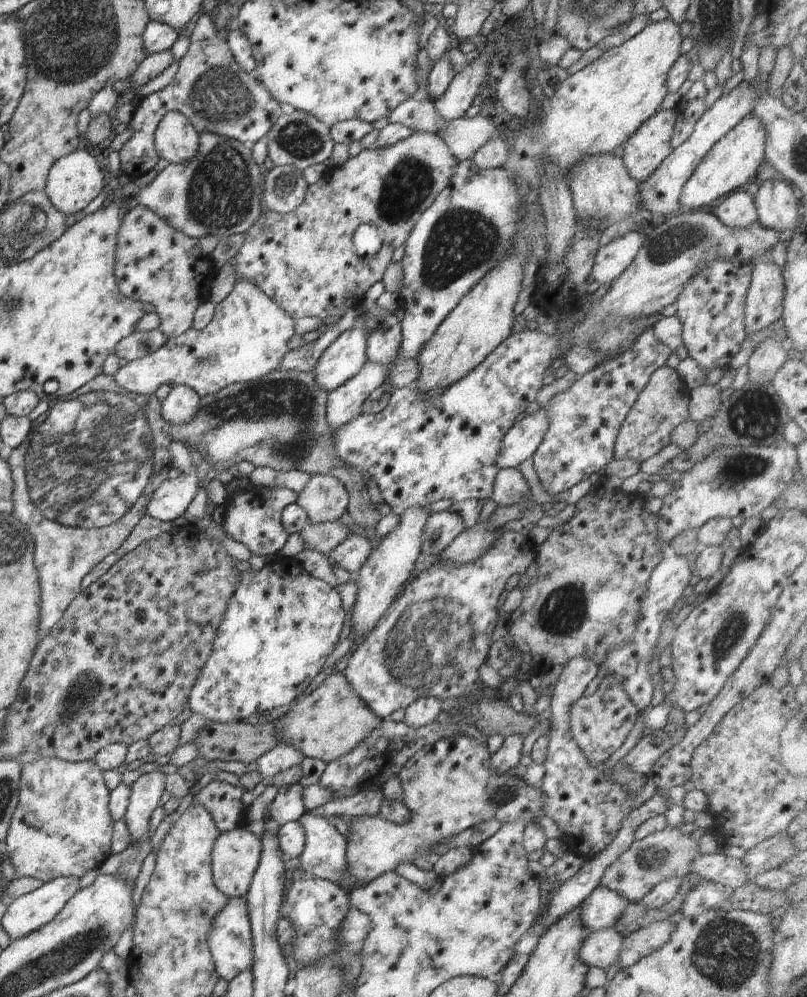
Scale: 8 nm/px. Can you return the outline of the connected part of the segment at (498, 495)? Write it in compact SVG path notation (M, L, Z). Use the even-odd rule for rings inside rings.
M514 468L499 469L497 472L494 484L492 500L497 506L512 506L520 502L524 496L527 497L528 480L525 479L522 473Z

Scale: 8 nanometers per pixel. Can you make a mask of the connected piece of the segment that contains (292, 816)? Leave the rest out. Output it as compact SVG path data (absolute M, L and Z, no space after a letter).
M298 782L280 787L267 811L279 827L290 821L298 821L298 818L307 811L303 803L303 786Z

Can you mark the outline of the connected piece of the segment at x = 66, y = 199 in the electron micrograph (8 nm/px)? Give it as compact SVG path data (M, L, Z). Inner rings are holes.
M76 150L69 155L59 158L49 170L45 189L46 196L52 206L64 216L83 210L102 192L104 188L104 174L96 161L96 157L85 150Z

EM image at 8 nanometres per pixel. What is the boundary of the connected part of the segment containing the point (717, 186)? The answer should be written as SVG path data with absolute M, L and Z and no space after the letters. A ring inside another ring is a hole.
M754 114L744 117L734 128L730 129L702 159L692 176L686 181L680 197L681 211L695 211L708 206L716 198L734 192L744 186L756 168L765 158L765 142L767 137L766 125Z

